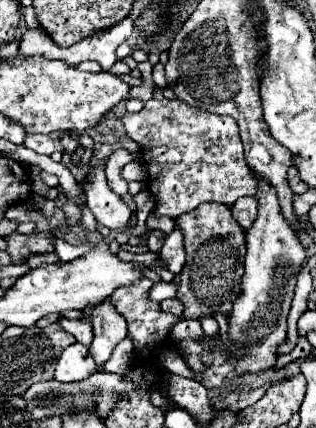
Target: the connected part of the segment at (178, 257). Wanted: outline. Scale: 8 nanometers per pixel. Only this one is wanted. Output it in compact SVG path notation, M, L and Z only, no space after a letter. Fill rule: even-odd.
M178 228L165 238L163 247L160 250L160 258L174 274L178 274L182 270L182 266L186 264L185 249L182 246L182 232Z

